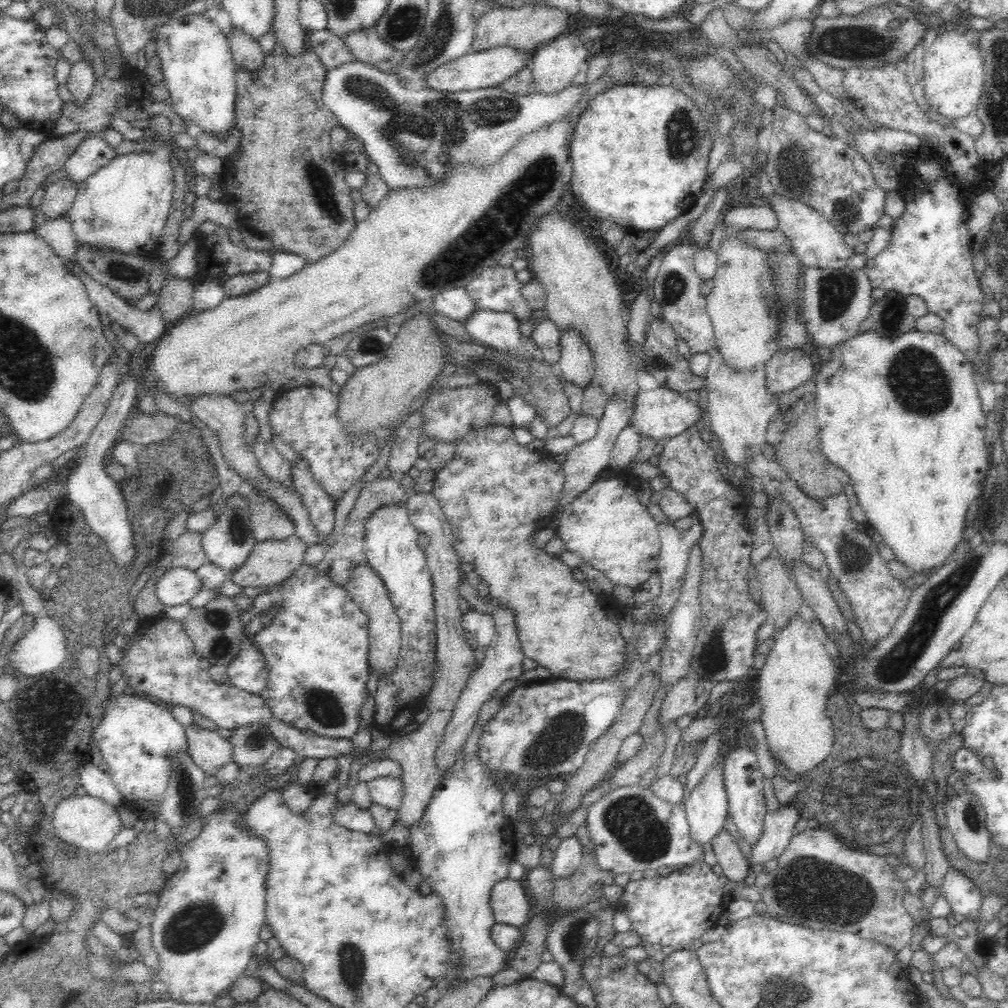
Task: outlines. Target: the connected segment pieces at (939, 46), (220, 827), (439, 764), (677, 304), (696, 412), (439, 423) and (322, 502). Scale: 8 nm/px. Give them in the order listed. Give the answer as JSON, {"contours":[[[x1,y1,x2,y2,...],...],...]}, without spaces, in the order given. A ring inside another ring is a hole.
{"contours":[[[954,26,942,28,924,48,924,94,927,104,950,120,974,113,985,84,982,53,968,35]],[[284,748,283,750,279,750,274,754,274,756,270,756,268,758,268,764,264,764,264,766,242,766,240,767,240,771,238,772,238,776,234,782,230,782,230,784,221,783,221,786,214,790,216,794,220,796,222,799,222,806,218,808,212,814,205,816,206,824,204,824,204,828,202,828,202,832,200,832,199,836,196,836,194,840,190,840,190,842,186,843,181,848,181,863,177,868,175,873,172,873,166,879,166,884,160,892,158,892,158,906,156,906,156,910,152,917,150,917,148,923,151,927,151,943,154,949,154,952,158,955,159,960,159,971,156,976,156,980,162,981,166,983,167,992,170,993,170,998,176,1002,181,1003,208,1003,213,1004,214,1000,220,997,220,994,232,986,233,982,236,981,238,977,240,977,246,967,248,966,248,962,252,960,252,955,254,955,254,946,258,944,260,941,260,928,264,926,265,916,266,916,266,874,268,872,268,868,270,868,270,849,266,847,266,842,262,838,257,838,255,834,243,824,243,815,250,809,250,806,254,804,258,798,261,798,264,793,263,785,265,782,270,782,276,776,280,776,280,774,286,773,288,767,292,764,296,763,298,760,296,753,294,750,290,748]],[[498,603,494,607,493,621,495,624,495,633,492,642,486,647,485,658,480,667,478,667,467,680,465,687,462,689,458,700,456,701,451,719,448,721,444,729,438,749,436,749,436,768,440,768,443,773,447,772,447,768,454,767,457,762,457,755,466,745,466,741,474,728,474,724,478,718,480,709,486,700,497,696,497,688,504,680,517,679,522,672,522,661,525,656,518,639,518,631,516,631,516,619,514,619,514,611,508,605,500,605]],[[689,242,680,243,676,245,669,245,664,258,662,258,660,268,658,268,658,274,654,278,654,282,650,286,651,298,654,297,656,303,662,307,664,311,664,321,670,323,670,327,676,332,678,338,684,339,690,347,690,354,692,356,700,353,708,353,710,348,713,348,717,344,715,340,715,333,713,330,713,324,711,319,705,310,707,308,706,296,702,296,700,286,702,281,698,279,698,274,695,270,695,254,696,247]],[[657,387,649,391,640,391,635,399,635,412,632,414,629,425,635,427,637,432,652,437,656,440,662,438,672,438,686,428,695,426,702,419,702,414,708,413,709,410,702,410,702,406,692,402,684,393,675,391,666,387]],[[479,381,474,385,454,387,432,393,419,409,424,417,419,438,435,438,437,442,455,442,471,430,493,424,494,408,503,402,495,384]],[[305,458,292,464,292,483,296,494,308,509,309,519,314,525,317,537,324,540,334,530,334,501,314,480]]]}

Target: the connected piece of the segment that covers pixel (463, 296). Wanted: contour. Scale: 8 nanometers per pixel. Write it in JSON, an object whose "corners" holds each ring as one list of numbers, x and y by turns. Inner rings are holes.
{"corners":[[464,287,450,288,440,292,433,297,433,301,436,312,460,323,464,323,477,312,477,307]]}

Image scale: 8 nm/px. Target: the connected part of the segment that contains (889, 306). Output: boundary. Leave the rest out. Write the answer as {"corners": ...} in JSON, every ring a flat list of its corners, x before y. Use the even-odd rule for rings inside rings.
{"corners":[[888,291,886,295,879,300,875,300,870,308,868,317,859,324,860,333,865,331,874,331,882,338,894,340,902,334,909,332,915,327,915,319,906,311,906,298,894,291]]}

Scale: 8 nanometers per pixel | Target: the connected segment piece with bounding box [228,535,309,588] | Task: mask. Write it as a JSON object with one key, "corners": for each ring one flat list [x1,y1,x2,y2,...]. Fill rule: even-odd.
{"corners":[[296,535,289,536,284,540,266,540,257,542,248,559,238,570,234,570,228,577,242,588,246,586,262,587,278,585,282,580,294,574,294,570,304,563,304,555,308,548,308,543]]}

